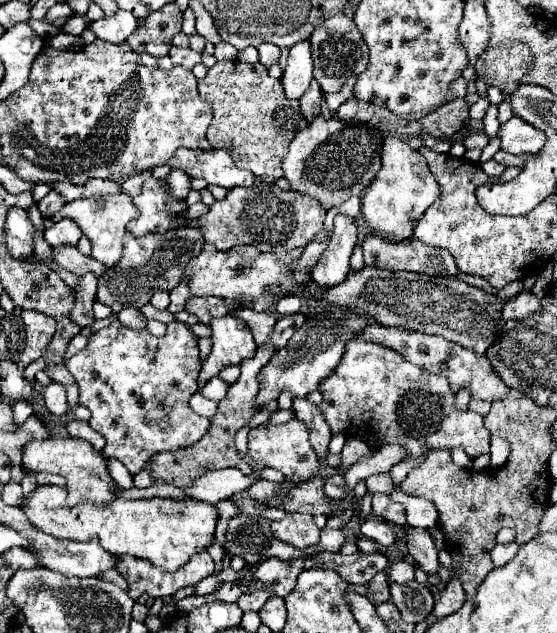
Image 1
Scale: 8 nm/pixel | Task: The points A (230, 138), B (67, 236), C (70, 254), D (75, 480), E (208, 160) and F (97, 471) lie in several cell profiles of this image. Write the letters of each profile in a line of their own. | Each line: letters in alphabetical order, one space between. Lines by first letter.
A
B
C
D F
E

